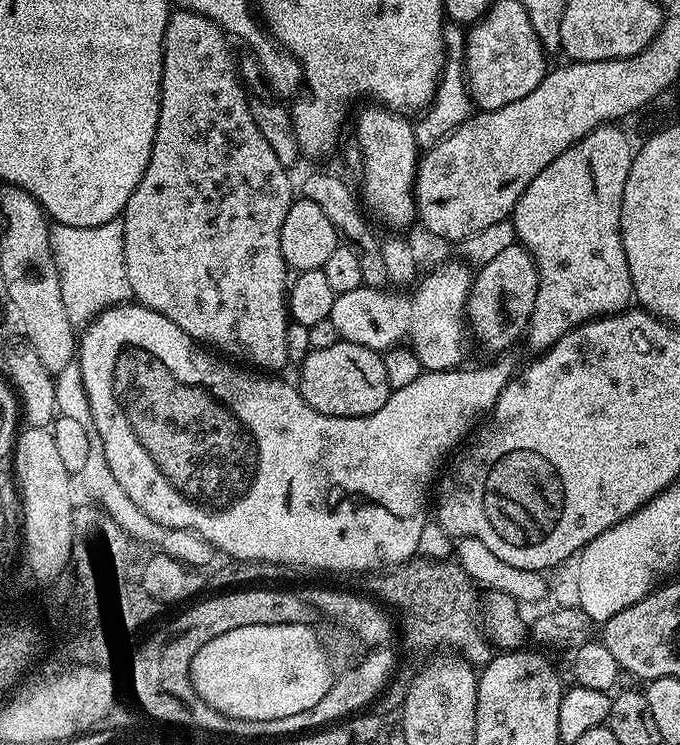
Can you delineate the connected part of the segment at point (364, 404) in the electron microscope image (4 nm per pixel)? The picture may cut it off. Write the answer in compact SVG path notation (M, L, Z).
M340 340L323 350L311 349L298 364L298 387L311 408L327 416L369 416L386 406L389 386L383 355L349 340Z

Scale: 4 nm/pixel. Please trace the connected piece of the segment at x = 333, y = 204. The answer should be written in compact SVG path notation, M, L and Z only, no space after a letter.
M312 172L304 180L302 196L303 199L317 204L326 213L326 218L330 218L330 226L334 226L337 237L347 248L354 250L354 254L358 254L358 262L362 265L363 287L387 289L390 283L387 280L385 259L382 258L380 249L381 237L372 233L372 228L368 225L369 217L357 193L356 196L352 193L351 186L332 172Z

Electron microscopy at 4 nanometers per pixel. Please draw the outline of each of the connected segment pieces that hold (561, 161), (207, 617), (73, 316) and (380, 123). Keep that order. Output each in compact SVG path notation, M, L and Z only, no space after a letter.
M615 123L603 124L600 128L595 128L590 134L583 136L577 144L570 146L562 154L558 154L558 158L554 158L554 162L550 162L550 166L546 166L546 170L542 170L542 174L538 174L538 178L534 178L534 182L530 182L530 186L526 186L526 190L518 198L510 222L516 231L517 241L523 244L524 249L532 255L538 270L538 298L534 298L534 310L530 314L526 333L526 344L528 340L529 346L536 351L533 353L543 354L550 346L554 346L554 342L558 342L558 338L562 338L562 334L566 334L570 329L584 324L587 320L599 320L601 316L612 316L616 312L625 311L633 303L630 266L626 262L626 250L620 233L622 194L626 190L626 174L630 174L633 155L634 144L628 141L627 134L620 129L620 126Z
M240 586L235 590L224 590L221 596L212 596L209 600L197 599L193 608L185 610L181 616L176 616L168 624L168 629L159 635L152 634L147 640L156 646L170 646L172 642L182 642L186 648L186 684L191 686L170 686L168 694L182 706L182 710L193 714L193 708L211 712L213 706L207 703L196 692L192 685L192 660L206 642L218 638L218 634L226 634L226 630L234 630L238 626L254 626L255 624L312 624L314 609L308 604L303 595L296 592L287 592L284 586Z
M117 218L106 222L97 228L75 228L74 226L66 226L65 224L53 223L48 229L50 234L50 250L54 254L54 266L58 268L58 282L62 282L62 302L66 306L66 314L70 318L70 322L74 326L83 326L92 319L93 316L100 312L105 312L107 308L112 308L116 304L122 304L133 299L132 291L130 290L130 278L126 278L126 262L124 261L124 221Z
M372 106L376 108L364 108L356 116L356 138L354 138L355 145L360 147L360 154L363 160L362 171L364 170L364 196L362 192L362 204L365 209L373 217L377 216L384 224L389 224L389 229L392 230L402 230L398 228L404 228L407 226L411 220L415 221L417 219L416 214L416 169L420 163L420 158L422 155L422 149L419 144L416 143L416 129L414 127L413 121L409 119L407 115L401 114L399 112L391 112L389 108L383 106Z

